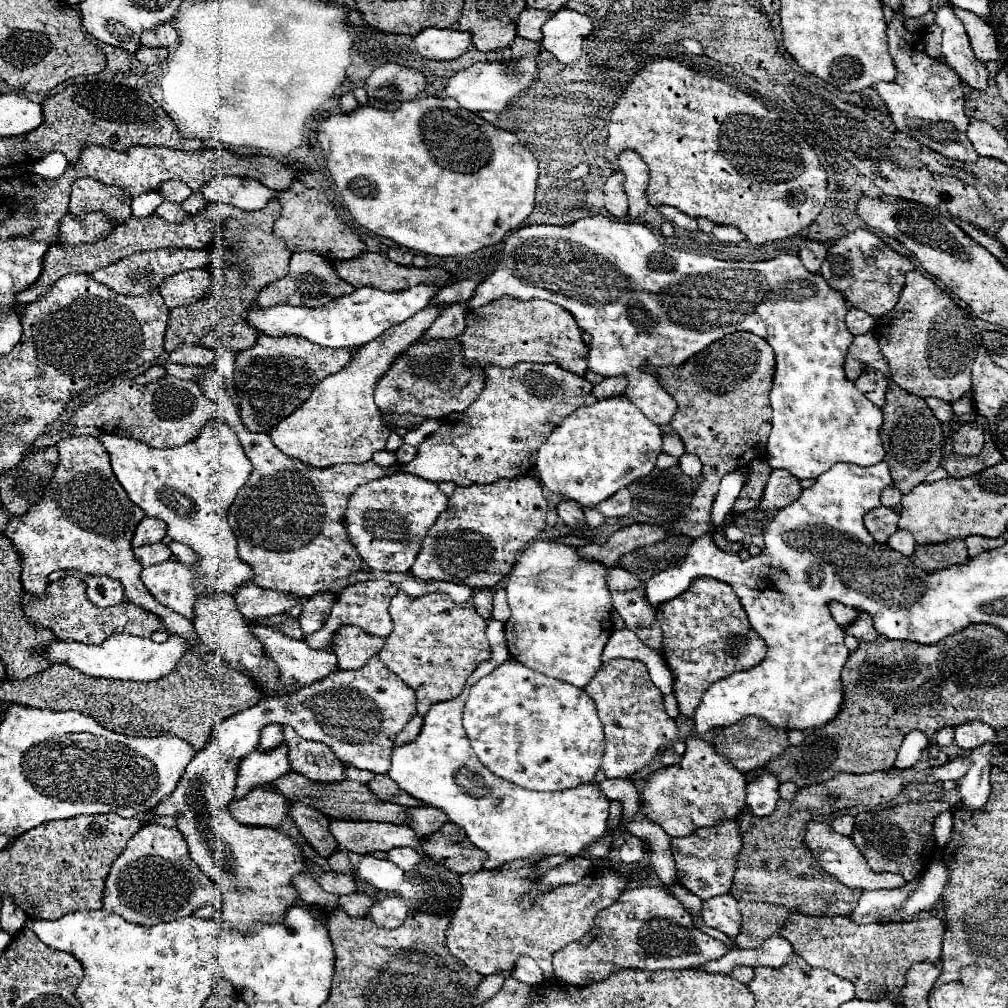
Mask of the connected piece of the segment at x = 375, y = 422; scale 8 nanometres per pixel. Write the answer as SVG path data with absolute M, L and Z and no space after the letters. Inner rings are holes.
M428 304L422 308L422 312L406 320L406 324L398 324L398 328L390 328L390 332L378 336L378 340L358 348L356 358L344 370L322 380L298 410L294 410L270 430L270 440L274 446L286 456L294 456L316 468L328 468L342 462L362 464L368 462L374 452L384 450L390 428L382 424L378 406L374 404L378 376L382 376L382 372L386 372L386 368L390 368L394 362L394 356L418 340L446 308L448 304Z

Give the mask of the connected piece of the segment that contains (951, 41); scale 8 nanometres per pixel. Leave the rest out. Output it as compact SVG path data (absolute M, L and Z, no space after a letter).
M942 6L936 10L936 24L942 28L942 56L946 64L972 88L984 90L988 80L988 70L978 62L970 48L970 38L962 28L962 22L954 14L952 6Z

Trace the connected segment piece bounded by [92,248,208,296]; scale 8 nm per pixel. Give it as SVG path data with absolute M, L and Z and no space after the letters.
M152 250L152 252L138 252L132 256L126 256L102 270L96 270L92 276L96 282L102 282L110 290L124 294L124 296L144 296L152 290L156 290L164 278L178 274L182 270L192 268L204 268L208 264L208 250Z

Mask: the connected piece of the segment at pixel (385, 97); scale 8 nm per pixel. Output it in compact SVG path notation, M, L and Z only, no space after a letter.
M386 62L368 76L364 88L368 92L370 106L396 110L398 104L414 100L426 88L426 78L414 68Z

